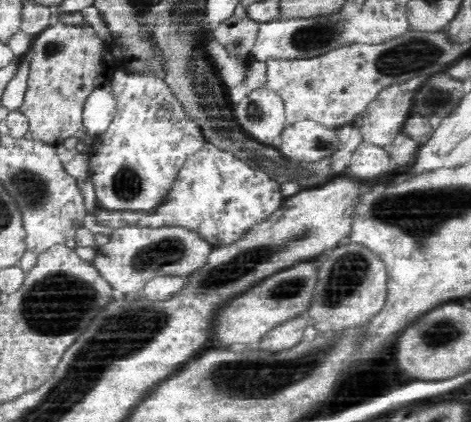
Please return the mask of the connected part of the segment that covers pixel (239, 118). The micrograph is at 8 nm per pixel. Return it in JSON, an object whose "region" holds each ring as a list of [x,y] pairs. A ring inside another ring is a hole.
{"region":[[[260,88],[255,92],[251,92],[247,97],[243,97],[241,101],[233,105],[233,116],[235,116],[236,125],[255,140],[279,148],[280,136],[286,128],[285,105],[278,93],[271,92],[266,88]]]}

